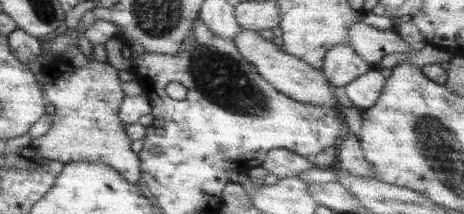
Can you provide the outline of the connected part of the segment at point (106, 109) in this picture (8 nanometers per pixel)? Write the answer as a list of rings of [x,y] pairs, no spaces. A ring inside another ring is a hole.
[[[65,57],[51,60],[43,73],[46,83],[42,85],[45,90],[45,97],[51,109],[51,127],[44,135],[33,139],[30,148],[41,153],[47,160],[69,163],[70,161],[96,161],[105,165],[110,165],[118,171],[127,181],[134,183],[138,188],[138,182],[142,177],[140,168],[140,158],[137,153],[131,150],[131,139],[127,135],[124,123],[119,119],[118,109],[125,97],[125,84],[118,77],[118,70],[109,63],[99,63],[96,59],[89,58],[88,65],[74,65]]]

